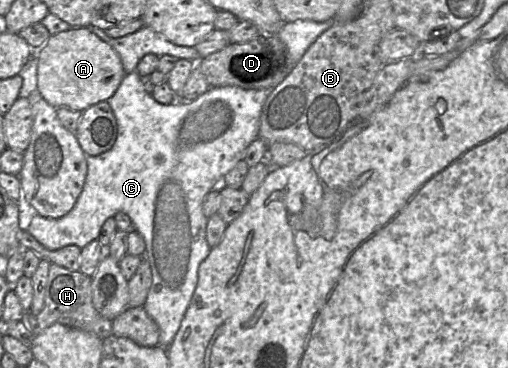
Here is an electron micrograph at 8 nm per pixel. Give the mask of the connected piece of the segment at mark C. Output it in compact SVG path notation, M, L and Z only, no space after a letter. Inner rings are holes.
M143 26L138 31L119 38L110 38L104 30L100 29L97 36L102 41L109 44L116 51L121 59L123 69L126 73L115 93L107 100L117 123L117 137L115 143L109 150L100 155L86 155L87 175L85 183L74 207L66 215L60 218L48 218L36 214L33 216L26 230L40 244L49 250L57 250L67 245L75 245L82 249L91 241L97 240L101 227L109 217L114 218L115 214L118 212L127 214L133 223L134 230L136 230L142 236L145 242L145 251L141 255L141 258L146 259L149 262L152 272L152 283L143 308L159 327L159 345L167 348L178 332L181 321L193 296L198 280L199 265L209 255L211 250L211 247L206 240L206 226L208 218L204 215L202 209L204 198L211 190L215 190L220 186L223 177L239 161L244 160L247 148L257 137L259 137L260 116L262 108L273 89L244 89L237 86L210 87L205 93L201 94L191 102L185 102L181 99L177 99L171 104L163 105L155 101L155 99L145 91L140 81L140 76L145 75L140 75L135 71L138 62L147 54L154 54L158 57L163 55L171 55L177 59L187 59L193 62L198 62L200 61L201 57L197 50L194 47L176 45L169 41L163 34L154 31L148 26Z

